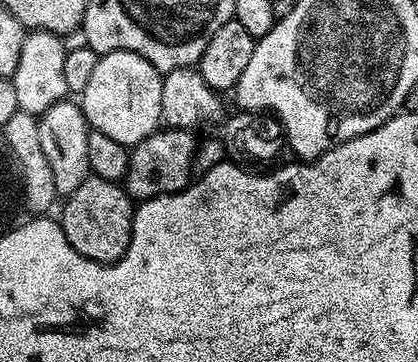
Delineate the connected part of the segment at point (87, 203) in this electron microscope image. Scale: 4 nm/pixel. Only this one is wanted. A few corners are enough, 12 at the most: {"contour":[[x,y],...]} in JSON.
{"contour":[[90,174],[64,200],[67,241],[118,263],[133,236],[134,200]]}

